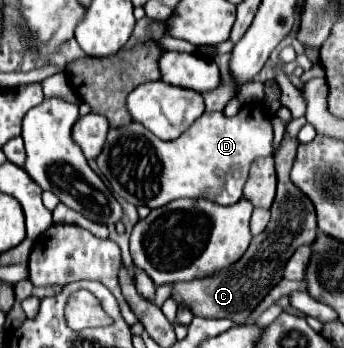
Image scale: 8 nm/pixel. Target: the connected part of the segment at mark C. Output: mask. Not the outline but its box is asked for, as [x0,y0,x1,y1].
[173,134,319,324]

